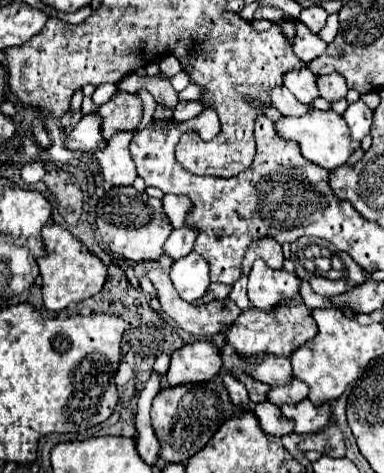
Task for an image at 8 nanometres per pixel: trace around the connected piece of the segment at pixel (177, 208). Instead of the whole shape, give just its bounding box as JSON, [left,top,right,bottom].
[162,194,192,228]

